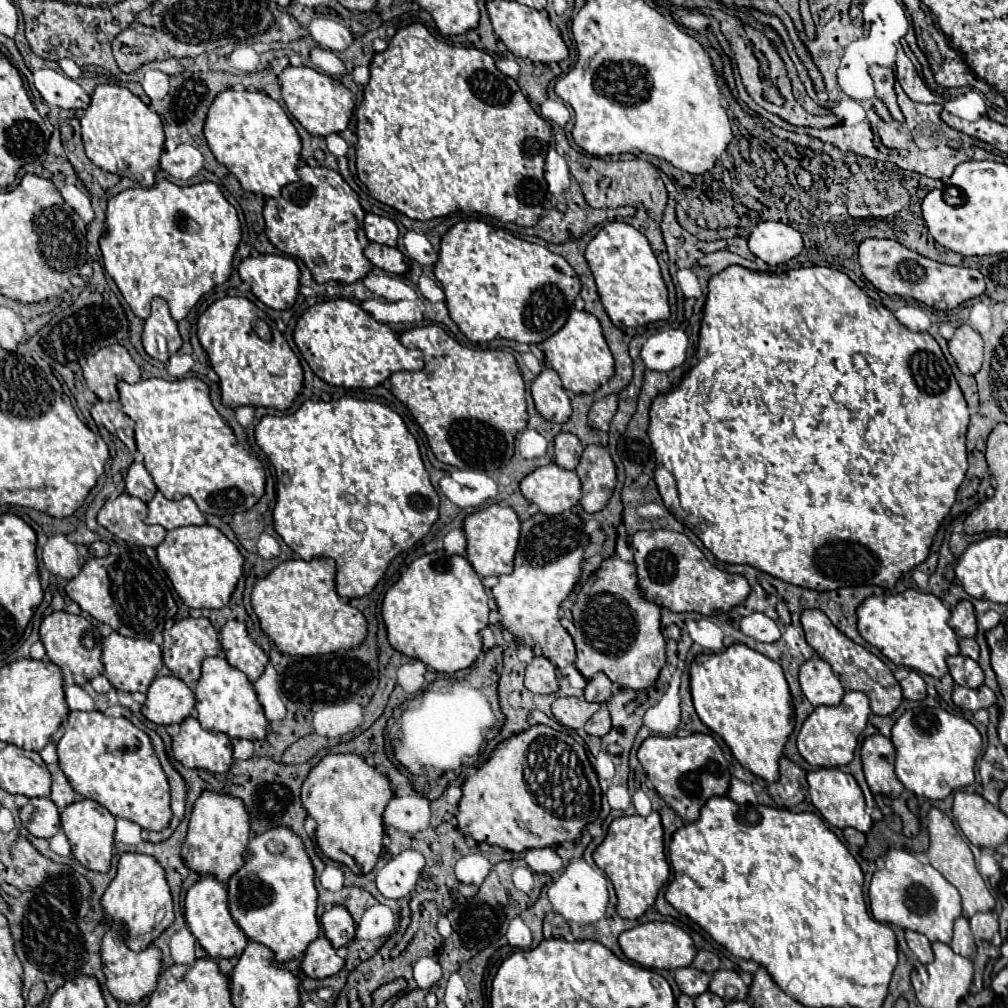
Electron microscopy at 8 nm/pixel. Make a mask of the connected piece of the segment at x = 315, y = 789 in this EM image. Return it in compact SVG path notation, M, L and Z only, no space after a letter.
M326 755L312 767L302 785L302 803L316 819L316 839L326 857L348 865L356 875L368 873L378 861L384 847L384 809L394 791L390 779L360 755Z

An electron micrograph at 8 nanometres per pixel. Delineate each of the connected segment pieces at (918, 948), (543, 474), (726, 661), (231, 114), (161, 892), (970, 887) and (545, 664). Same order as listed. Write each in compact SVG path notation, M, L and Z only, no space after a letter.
M905 931L905 939L909 953L916 956L920 963L932 963L934 961L930 941L924 935L915 931Z
M548 463L526 475L520 489L522 495L546 515L568 511L576 507L582 497L582 483L576 471L560 469L556 463Z
M730 645L722 653L698 655L690 665L690 689L698 717L702 723L720 735L734 757L740 761L744 769L750 769L754 775L762 777L768 783L778 781L778 759L782 757L784 745L794 731L794 709L792 697L788 691L786 677L780 665L762 653L750 649L748 645Z
M236 89L222 91L210 105L206 125L204 125L204 137L206 137L212 153L216 155L216 159L250 193L264 195L264 197L278 197L284 185L294 183L298 179L296 167L298 167L300 149L302 149L300 135L298 135L296 127L292 125L292 121L288 119L286 111L274 99L270 99L266 93L260 93L260 91L250 93L250 91L236 91Z
M122 853L118 861L118 873L102 897L102 907L108 923L118 927L130 949L140 951L160 937L164 929L174 923L172 895L164 877L162 865L142 853Z
M932 807L930 813L927 815L927 820L927 830L928 833L930 833L930 849L928 849L926 857L928 857L930 865L932 865L934 869L938 869L938 871L960 891L960 895L962 895L962 905L964 905L964 913L962 913L962 915L964 915L966 919L970 919L970 917L972 917L974 913L978 913L978 911L992 911L994 905L996 905L996 901L994 901L994 897L990 895L984 879L980 877L980 873L978 873L978 869L976 869L974 855L972 855L968 843L964 841L964 837L962 837L962 835L958 833L958 829L954 827L952 819L950 819L946 813L942 813L940 809Z
M536 655L526 667L524 685L532 693L540 693L540 695L554 693L554 691L558 691L558 683L556 683L556 673L554 671L556 671L554 665L544 655Z

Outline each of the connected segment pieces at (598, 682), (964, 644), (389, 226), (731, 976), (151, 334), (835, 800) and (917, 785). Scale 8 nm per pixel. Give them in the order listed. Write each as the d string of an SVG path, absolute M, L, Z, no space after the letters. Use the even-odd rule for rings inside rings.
M598 673L592 681L588 681L584 689L584 697L590 703L606 703L610 695L612 695L612 681L604 673Z
M960 639L960 653L966 657L972 657L974 661L978 661L980 655L980 647L974 639Z
M368 213L366 219L364 219L364 231L366 231L370 241L382 243L382 245L388 245L388 247L396 247L398 227L388 217L380 217L380 215Z
M718 969L712 975L710 991L716 993L718 997L722 997L724 1001L730 1001L730 999L746 999L748 987L744 985L744 981L740 979L740 975L736 971Z
M162 297L152 299L152 313L144 323L142 343L146 353L162 363L166 363L168 357L182 347L176 321L172 319L168 303Z
M816 769L808 773L808 795L812 799L812 805L820 811L820 815L838 829L854 827L862 833L868 833L872 827L872 817L866 813L866 803L860 785L856 779L840 769Z
M934 707L908 709L892 727L892 743L896 747L896 777L916 795L938 801L974 783L974 765L982 751L982 737L964 717Z

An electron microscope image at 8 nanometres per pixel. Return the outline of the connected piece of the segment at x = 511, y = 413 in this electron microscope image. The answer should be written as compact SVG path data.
M424 325L408 329L400 335L400 343L408 349L420 349L424 353L424 369L418 373L398 371L390 377L394 397L400 399L424 429L428 443L438 461L454 465L458 469L496 471L506 465L514 455L514 439L518 431L526 429L528 413L524 399L524 381L518 371L516 359L508 351L476 351L462 347L442 327Z

